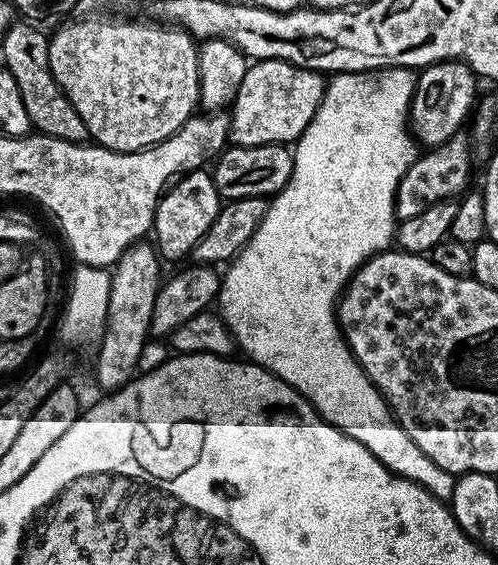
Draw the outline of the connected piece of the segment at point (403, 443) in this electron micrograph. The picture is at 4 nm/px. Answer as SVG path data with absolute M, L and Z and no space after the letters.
M387 68L376 72L339 72L326 83L323 98L319 102L307 130L303 130L303 134L296 140L295 147L292 149L293 173L288 186L268 201L263 222L259 222L259 226L247 242L247 246L243 246L240 254L234 256L228 267L224 269L219 293L219 305L221 304L219 314L231 330L236 347L240 351L242 348L246 352L244 355L252 363L272 372L284 384L291 385L300 396L305 397L313 405L313 409L328 424L334 424L343 434L347 434L351 438L355 438L355 442L367 446L367 450L371 450L371 454L375 454L375 458L379 458L379 462L383 462L383 466L390 468L395 475L407 478L416 484L422 484L432 496L449 502L453 498L454 473L435 466L435 462L431 462L431 458L427 458L427 454L423 454L423 450L419 450L419 446L415 446L415 442L411 442L411 438L407 438L407 430L403 430L403 426L399 426L399 422L393 417L393 411L390 410L377 387L369 381L367 374L354 358L353 351L349 349L349 343L341 335L341 326L337 323L336 313L341 293L345 291L345 285L357 273L358 268L376 256L378 252L386 251L394 243L395 225L398 223L395 210L397 187L405 171L413 165L419 155L419 144L411 131L413 91L417 89L417 77L418 73L411 68Z

